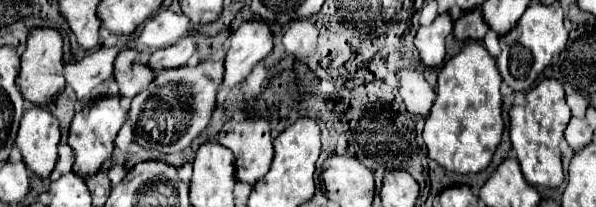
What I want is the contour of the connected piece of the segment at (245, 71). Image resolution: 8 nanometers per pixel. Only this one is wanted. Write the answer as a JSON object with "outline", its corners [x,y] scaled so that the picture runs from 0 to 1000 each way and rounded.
{"outline":[[[441,101],[404,111],[404,130],[391,159],[391,188],[384,198],[371,420],[388,430],[401,411],[421,353],[421,333],[455,256],[455,237],[458,169],[448,111]]]}

